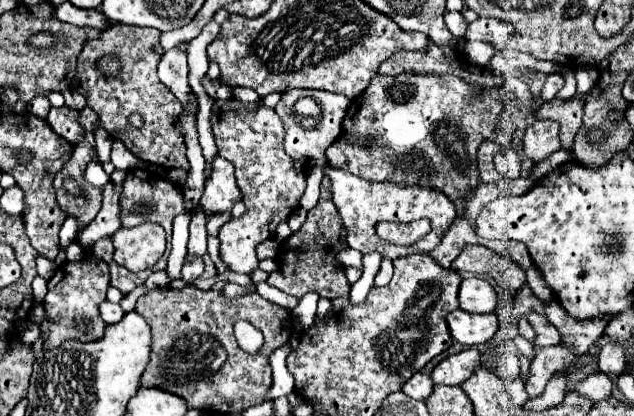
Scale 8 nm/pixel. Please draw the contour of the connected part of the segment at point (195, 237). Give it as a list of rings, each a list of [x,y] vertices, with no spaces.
[[[197,207],[191,213],[191,225],[189,225],[189,243],[187,243],[187,255],[183,263],[189,263],[195,257],[203,257],[207,253],[207,229],[205,229],[205,213]]]

